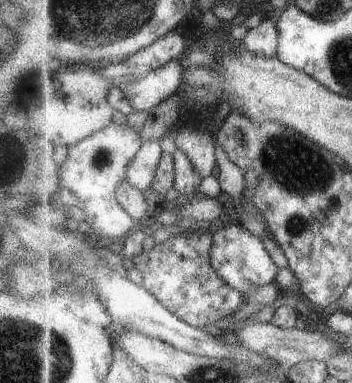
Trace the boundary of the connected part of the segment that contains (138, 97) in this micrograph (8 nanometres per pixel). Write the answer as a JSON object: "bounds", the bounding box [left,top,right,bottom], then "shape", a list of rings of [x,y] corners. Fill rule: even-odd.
{"bounds":[120,56,187,111],"shape":[[[182,56],[173,58],[167,66],[150,72],[140,82],[135,80],[120,86],[136,110],[150,111],[169,100],[180,89],[187,71],[183,68],[181,59]]]}

